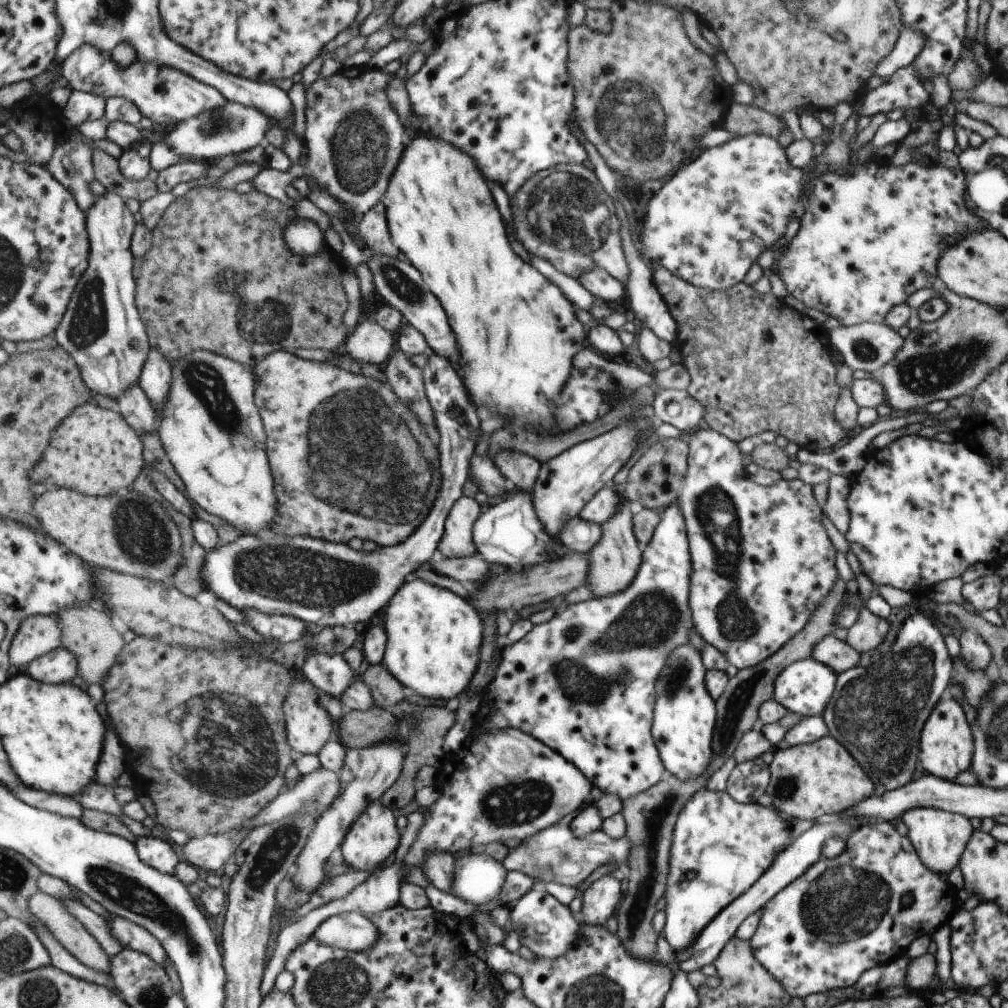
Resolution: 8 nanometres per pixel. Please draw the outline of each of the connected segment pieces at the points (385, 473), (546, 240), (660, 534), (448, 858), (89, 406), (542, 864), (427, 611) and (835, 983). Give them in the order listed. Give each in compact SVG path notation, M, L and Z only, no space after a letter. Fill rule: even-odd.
M287 350L274 352L265 356L257 366L252 367L257 379L256 403L263 417L265 430L268 433L269 462L276 482L276 495L279 501L277 523L273 527L276 533L287 536L313 536L329 542L349 544L350 538L372 540L376 546L389 547L407 539L429 514L429 509L441 486L439 465L439 434L428 431L413 414L412 410L399 400L387 382L363 375L350 373L329 361L313 361L297 356Z
M557 164L525 180L520 190L508 198L513 220L517 222L517 240L529 254L549 262L555 270L573 279L579 278L581 272L601 268L611 278L625 284L630 266L621 250L619 219L614 216L614 207L607 206L612 202L610 197L599 188L592 168L587 170L587 166ZM593 192L597 196L593 196Z
M673 502L667 508L659 511L659 522L653 529L651 540L644 545L644 562L640 564L640 570L637 571L636 579L625 588L623 592L617 592L615 596L605 596L605 598L593 598L578 602L577 604L564 604L555 609L555 614L547 622L533 625L522 638L505 645L500 649L498 664L495 667L493 678L487 685L482 695L489 704L490 713L486 716L484 724L477 727L477 730L483 732L493 732L501 728L517 728L521 732L528 733L541 741L541 744L548 745L560 753L565 760L571 761L584 775L591 778L593 784L603 795L615 796L620 801L632 799L640 792L648 791L659 783L659 778L663 774L663 764L653 744L651 736L651 724L653 718L653 706L655 704L655 680L659 672L665 668L665 662L673 648L683 646L689 642L689 630L692 629L692 613L688 605L688 594L691 590L692 563L691 553L688 551L687 526L684 522L684 514L679 509L679 504Z
M433 850L427 854L422 867L424 876L437 890L451 893L454 859L449 852Z
M93 400L83 404L53 431L52 443L45 450L41 464L32 472L33 483L42 483L48 488L67 487L86 495L106 497L131 487L133 481L145 470L143 442L136 431L118 412L101 408Z
M561 819L559 823L549 828L543 828L536 832L523 844L517 844L517 848L508 848L507 854L502 860L502 866L506 871L517 871L525 874L535 883L534 887L540 887L548 882L555 882L565 886L576 886L603 864L619 864L624 870L631 855L631 846L625 836L611 840L607 834L600 830L590 832L581 838L573 836L569 830L570 820Z
M411 578L400 590L381 616L386 634L381 663L407 692L452 702L479 670L484 623L473 605L447 589Z
M867 821L867 824L859 826L859 828L849 836L845 841L845 850L843 850L839 856L835 856L835 858L823 858L821 856L816 863L806 868L801 876L793 880L792 883L787 884L785 888L782 888L776 895L773 895L772 899L769 899L768 902L764 904L761 918L759 918L759 924L749 942L756 959L777 981L780 981L780 984L787 990L789 996L797 996L797 998L802 999L805 998L805 996L809 996L809 994L827 993L827 990L835 990L835 988L847 990L847 986L853 986L853 984L857 982L857 979L864 974L865 970L877 966L877 964L883 965L883 962L891 960L891 956L895 956L895 954L899 954L901 950L905 950L913 940L917 940L917 938L921 938L921 936L930 936L939 926L947 924L949 916L951 916L957 908L960 908L957 898L957 889L950 883L947 884L946 874L935 874L935 872L931 872L929 868L925 868L925 866L919 862L919 858L917 858L917 854L915 854L915 850L913 850L909 840L903 838L903 836L899 836L899 834L895 832L895 828L891 826L890 821ZM903 894L911 894L911 904L905 906L905 904L901 902Z

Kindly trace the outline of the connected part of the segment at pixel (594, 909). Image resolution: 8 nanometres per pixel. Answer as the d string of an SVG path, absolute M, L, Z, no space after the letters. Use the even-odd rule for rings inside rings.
M605 874L593 881L583 891L581 897L582 906L579 916L582 922L603 927L615 914L617 902L621 898L619 881L610 874Z

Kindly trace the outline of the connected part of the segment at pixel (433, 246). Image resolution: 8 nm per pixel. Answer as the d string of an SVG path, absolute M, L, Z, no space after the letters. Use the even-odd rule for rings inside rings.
M417 134L411 142L409 142L409 148L405 148L405 156L401 156L401 164L397 164L397 176L393 174L391 176L391 181L388 183L388 188L384 192L383 198L380 199L380 203L384 204L385 212L387 213L387 221L388 221L388 231L391 233L392 243L397 245L397 248L401 249L401 252L405 254L407 261L410 261L418 270L421 268L421 276L425 276L425 284L429 284L429 288L433 288L433 292L437 292L437 296L441 296L441 304L445 304L445 312L449 312L449 320L453 320L453 332L457 332L457 344L461 344L461 360L457 360L457 364L455 367L459 366L461 368L460 378L463 380L463 386L467 388L467 394L471 396L471 400L473 400L473 404L477 406L477 408L485 408L491 416L503 416L503 418L509 418L509 420L519 420L521 424L523 424L523 428L525 430L533 430L533 432L547 432L547 430L551 430L553 428L553 414L555 414L555 398L559 396L559 392L561 392L561 388L564 388L563 384L568 382L568 379L571 378L571 358L573 358L573 354L575 352L579 352L581 348L585 348L587 346L587 342L585 342L585 330L583 330L583 326L579 324L579 320L575 318L575 310L573 310L573 306L571 306L571 302L569 300L565 300L565 296L559 292L559 288L552 284L547 278L543 277L536 269L533 270L527 262L523 262L517 254L513 254L511 252L511 248L509 248L509 242L507 242L507 232L505 232L505 226L503 226L503 222L501 222L501 216L499 216L499 212L495 210L495 204L493 204L493 198L491 198L491 194L489 194L489 190L487 190L487 184L485 184L485 180L483 180L483 176L479 176L481 172L477 172L478 166L473 164L473 160L471 160L471 156L468 153L461 152L456 145L449 144L447 140L441 140L440 137L431 136L431 138L439 138L439 140L427 140L425 136L421 136L421 134Z

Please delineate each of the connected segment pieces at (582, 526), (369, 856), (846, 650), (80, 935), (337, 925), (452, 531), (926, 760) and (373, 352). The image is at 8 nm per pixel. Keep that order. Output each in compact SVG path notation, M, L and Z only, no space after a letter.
M573 516L563 524L557 539L567 551L585 555L600 542L603 536L604 529L599 524Z
M380 801L369 803L365 812L352 824L341 848L343 858L354 871L372 873L383 866L384 861L393 854L399 844L397 830L393 826L393 812Z
M829 634L816 642L810 657L820 661L821 664L828 665L839 675L858 666L859 654L851 645Z
M39 891L29 900L29 906L31 906L31 912L39 917L45 926L49 927L49 930L55 935L55 938L57 938L75 958L78 958L85 966L89 966L89 968L93 968L93 970L107 973L111 972L111 957L103 950L103 946L101 946L97 938L87 930L86 926L83 926L83 924L79 922L79 918L77 918L73 912L67 910L67 906L63 904L62 898Z
M348 912L333 915L322 922L314 936L323 944L349 952L361 952L373 944L377 930L366 916Z
M461 495L449 508L444 535L437 548L441 557L466 557L476 554L472 540L472 527L479 518L481 508L473 498Z
M954 699L941 700L933 707L927 722L920 732L920 761L924 774L930 774L946 781L953 781L955 776L969 770L972 766L973 740L969 726L965 722L963 710Z
M365 314L363 322L357 324L346 342L347 355L353 360L377 364L380 367L389 358L393 349L392 333L381 328L374 320Z

